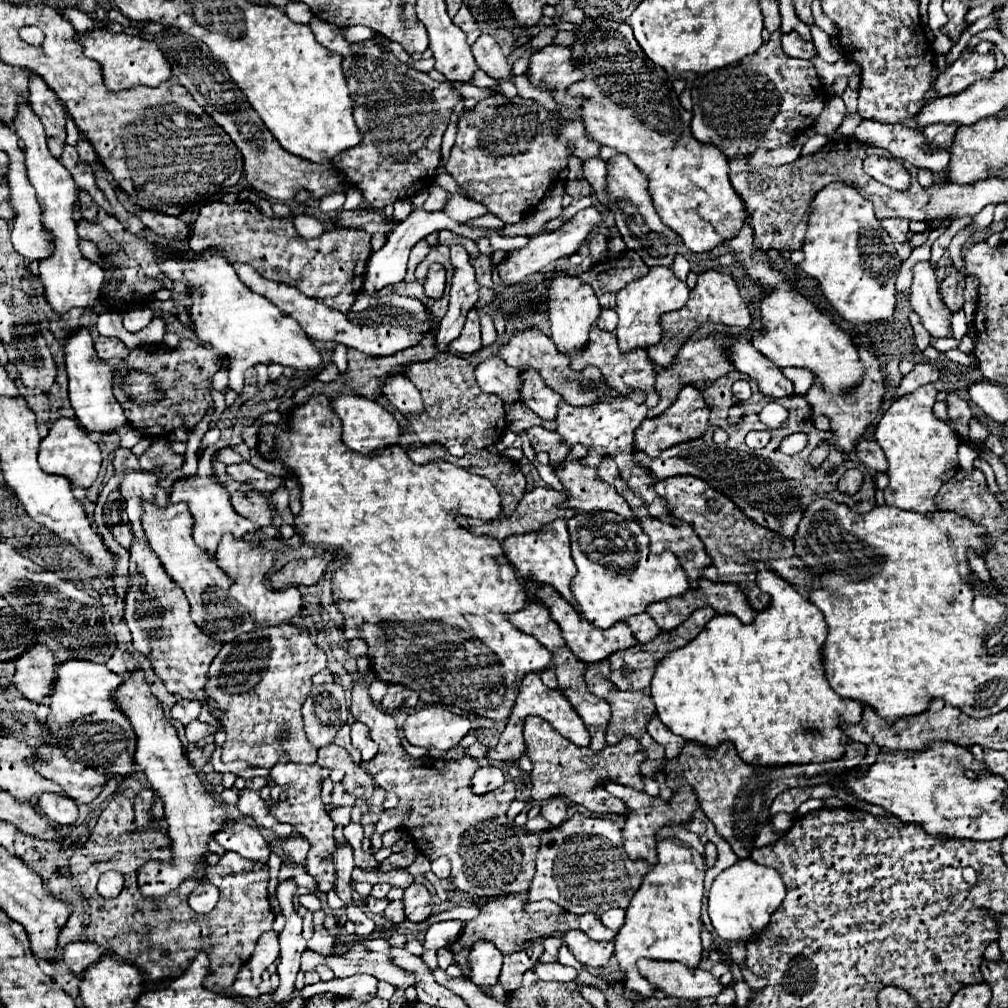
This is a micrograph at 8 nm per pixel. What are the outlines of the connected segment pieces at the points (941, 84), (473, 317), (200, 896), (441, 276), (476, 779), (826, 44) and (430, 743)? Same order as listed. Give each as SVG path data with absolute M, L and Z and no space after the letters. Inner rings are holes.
M964 51L952 65L946 67L936 79L932 89L938 95L954 95L974 85L976 81L992 79L996 71L996 59L992 53L980 55L976 51Z
M470 309L468 315L466 315L466 323L462 327L462 333L450 343L450 349L458 351L458 353L472 353L472 351L476 351L480 347L482 347L482 341L480 341L478 311Z
M198 885L192 891L192 909L196 913L208 913L210 909L214 909L218 903L218 887L214 885Z
M432 265L428 275L426 275L424 291L428 297L440 299L444 295L444 289L446 289L446 271L442 265Z
M488 765L488 767L480 767L474 773L474 777L470 779L470 789L474 793L486 793L486 791L492 791L492 789L504 785L504 781L506 781L506 777L504 777L502 769Z
M815 24L809 25L809 27L817 53L824 61L832 64L843 57L842 52L839 49L832 47L827 33L823 32Z
M422 707L420 711L408 715L404 723L404 735L412 745L448 751L460 743L470 727L472 723L464 715L456 715L440 707Z

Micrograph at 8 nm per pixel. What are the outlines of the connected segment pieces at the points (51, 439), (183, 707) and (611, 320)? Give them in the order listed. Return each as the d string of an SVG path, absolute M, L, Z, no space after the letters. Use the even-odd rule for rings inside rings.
M62 417L52 425L48 435L42 439L40 453L38 453L38 463L40 463L42 471L62 475L72 485L88 489L98 477L98 469L100 469L100 463L102 463L102 453L100 453L98 443L94 443L88 437L88 433L76 421Z
M180 699L174 707L172 707L172 717L178 719L182 725L188 725L190 721L194 721L200 713L200 703L198 701L188 701L188 699Z
M602 309L596 325L600 325L602 329L608 329L608 331L614 331L616 329L616 321L618 321L618 317L616 317L616 313L612 309Z

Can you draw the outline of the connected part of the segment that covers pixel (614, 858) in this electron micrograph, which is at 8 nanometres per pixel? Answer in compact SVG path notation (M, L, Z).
M574 813L562 825L540 833L536 873L528 891L528 901L550 899L578 915L602 915L612 907L626 909L648 869L648 861L630 859L626 855L622 847L622 831L616 821Z

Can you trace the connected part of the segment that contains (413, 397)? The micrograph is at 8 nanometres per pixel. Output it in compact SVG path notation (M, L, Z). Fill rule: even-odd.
M392 375L384 387L384 395L402 415L418 415L424 409L422 395L404 375Z

